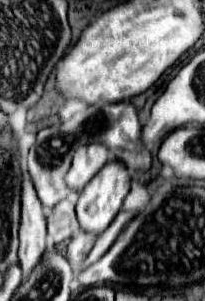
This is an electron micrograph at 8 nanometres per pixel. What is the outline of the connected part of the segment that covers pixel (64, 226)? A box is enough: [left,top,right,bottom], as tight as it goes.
[48,199,78,243]

